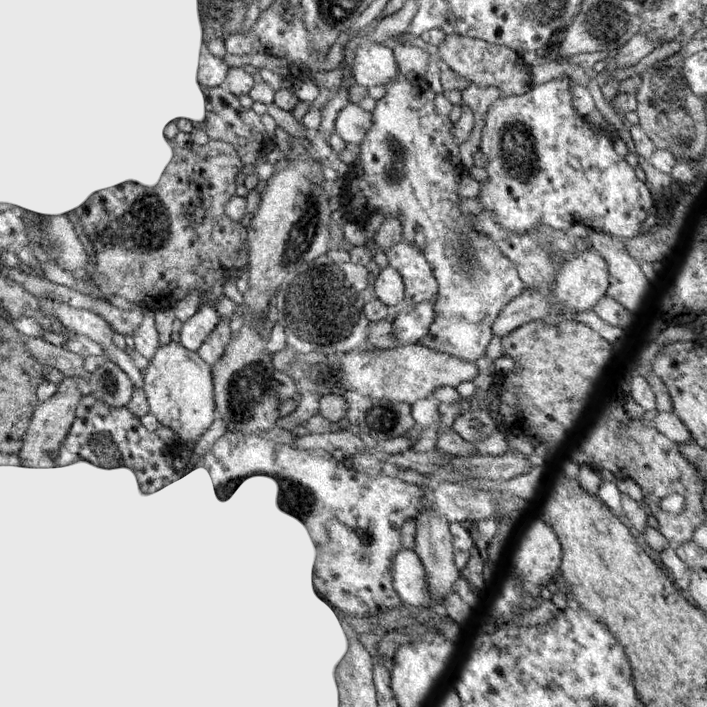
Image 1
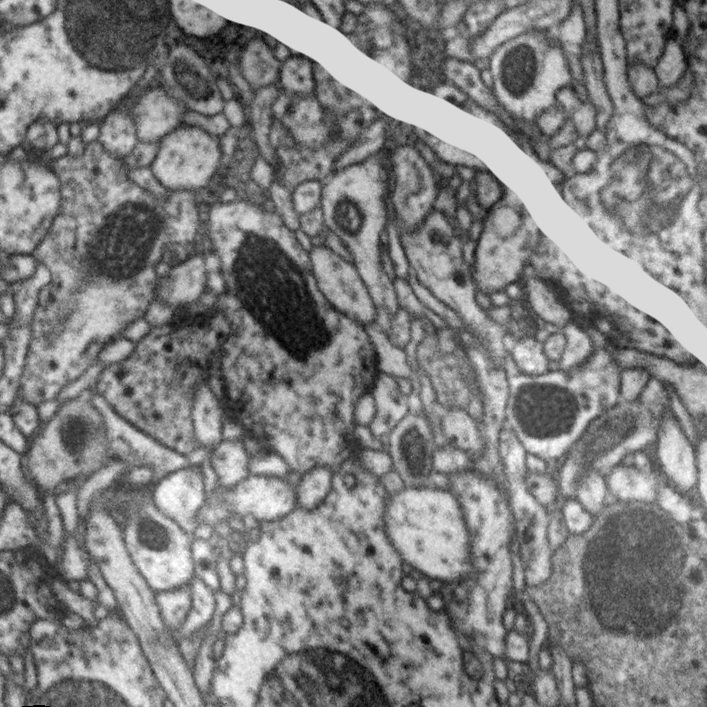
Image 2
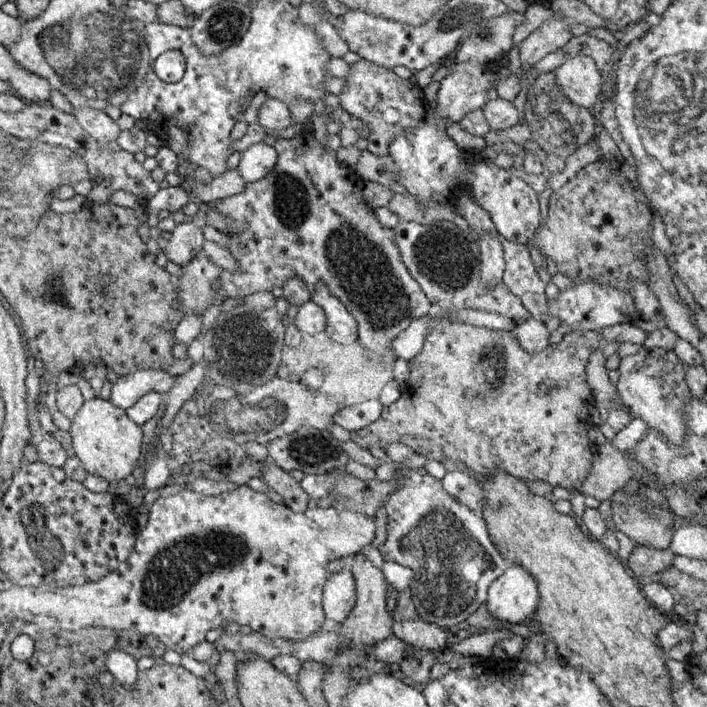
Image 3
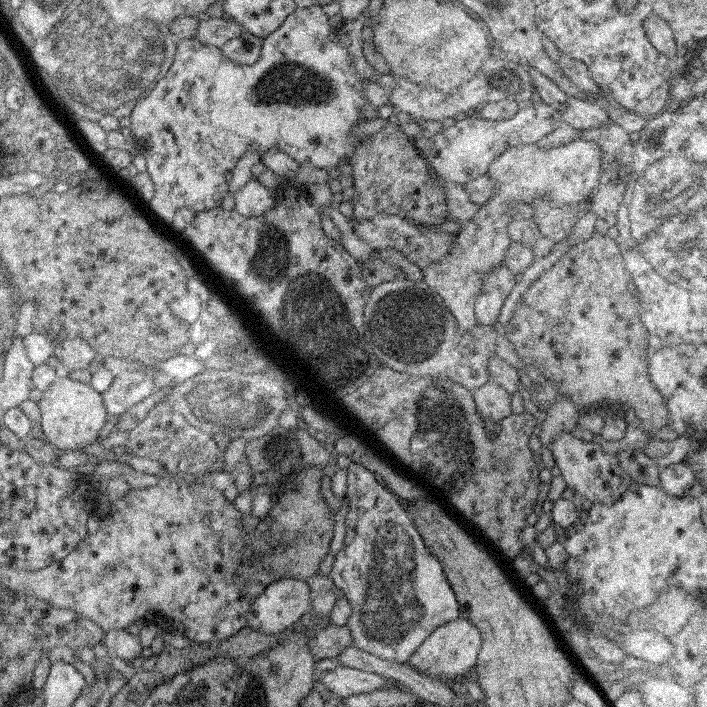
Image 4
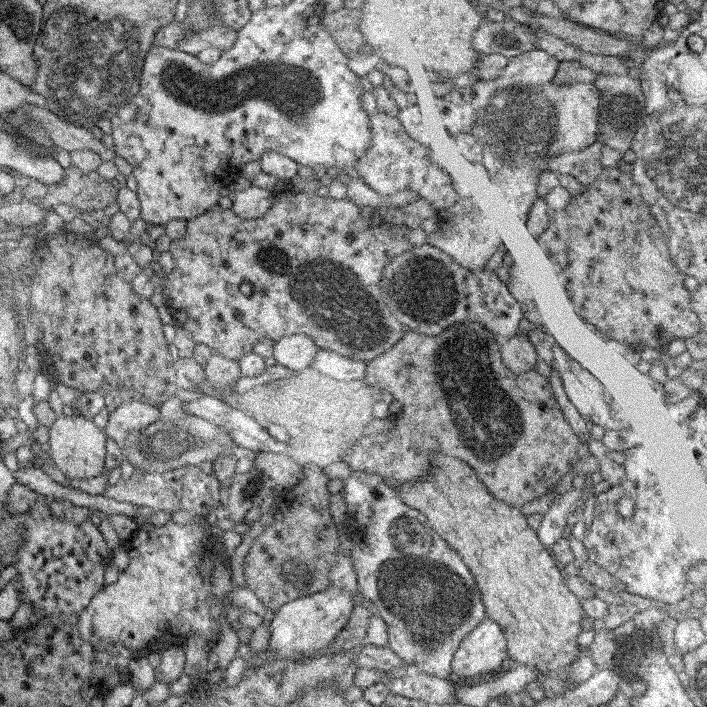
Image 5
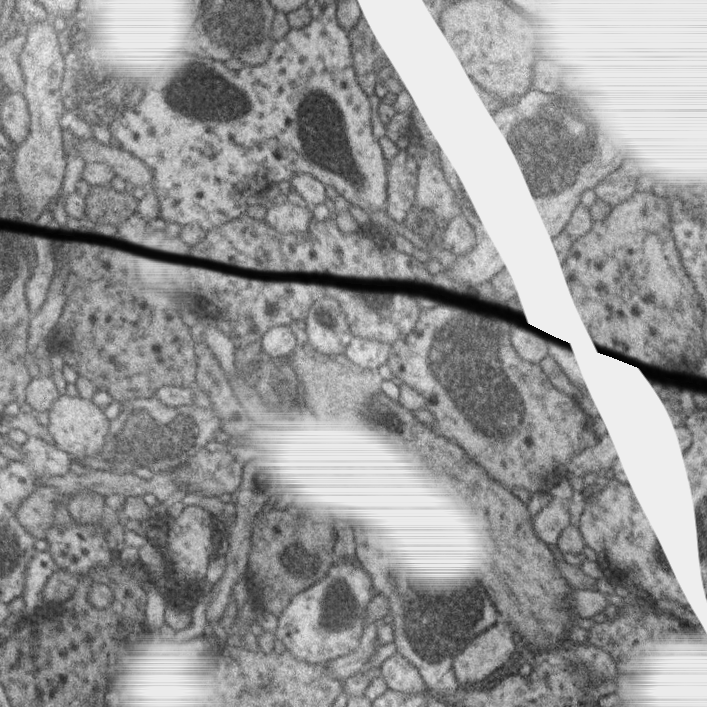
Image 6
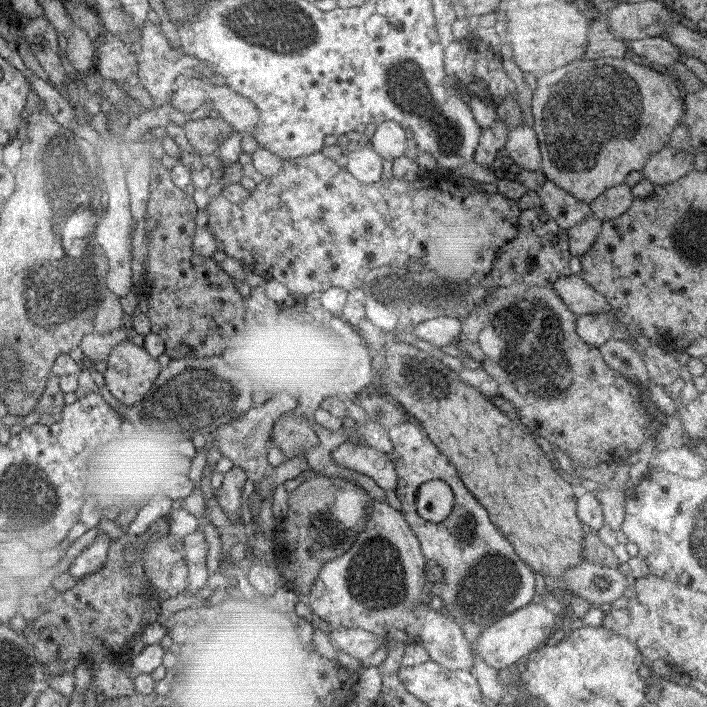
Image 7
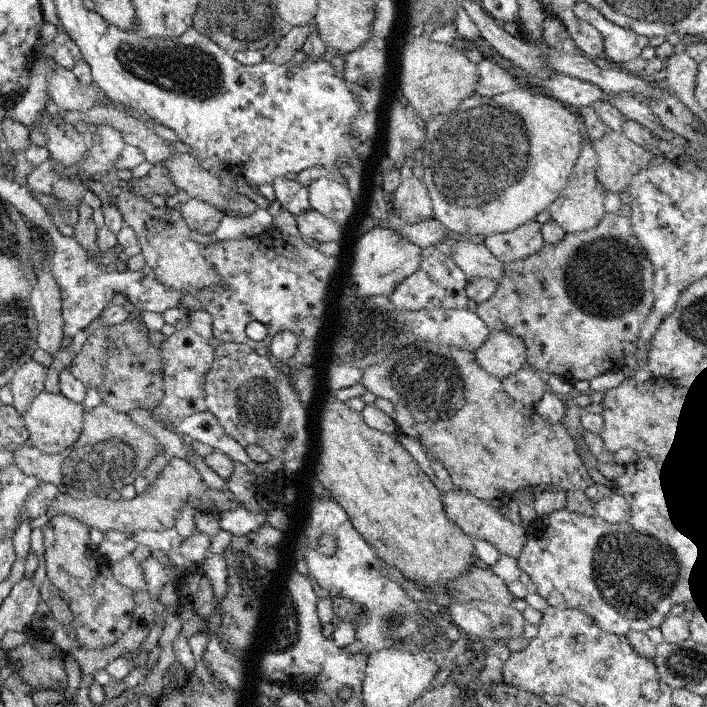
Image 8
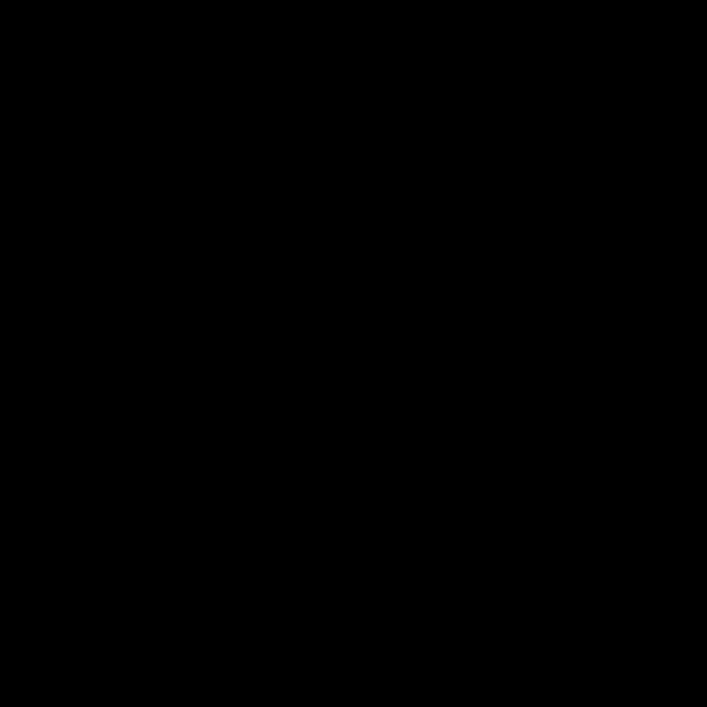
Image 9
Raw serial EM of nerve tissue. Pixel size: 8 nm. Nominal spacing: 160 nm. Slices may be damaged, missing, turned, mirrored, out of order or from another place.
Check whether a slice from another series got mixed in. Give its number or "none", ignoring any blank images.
2

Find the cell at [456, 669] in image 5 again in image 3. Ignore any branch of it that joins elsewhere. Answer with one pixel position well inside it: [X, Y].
[512, 599]

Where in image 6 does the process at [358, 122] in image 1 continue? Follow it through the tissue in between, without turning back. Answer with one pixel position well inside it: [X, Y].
[287, 219]

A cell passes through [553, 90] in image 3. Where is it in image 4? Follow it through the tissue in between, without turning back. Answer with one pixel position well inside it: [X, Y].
[555, 222]

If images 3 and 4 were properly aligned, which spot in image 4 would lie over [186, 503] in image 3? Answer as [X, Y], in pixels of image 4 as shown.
[145, 493]

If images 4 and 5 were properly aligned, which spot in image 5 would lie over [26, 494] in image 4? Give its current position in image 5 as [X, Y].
[42, 542]

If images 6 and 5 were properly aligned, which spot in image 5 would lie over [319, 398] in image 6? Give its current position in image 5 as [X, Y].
[297, 415]

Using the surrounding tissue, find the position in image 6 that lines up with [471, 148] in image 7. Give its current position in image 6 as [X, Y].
[393, 207]

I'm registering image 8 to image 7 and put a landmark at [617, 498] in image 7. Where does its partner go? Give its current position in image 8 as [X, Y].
[518, 537]

